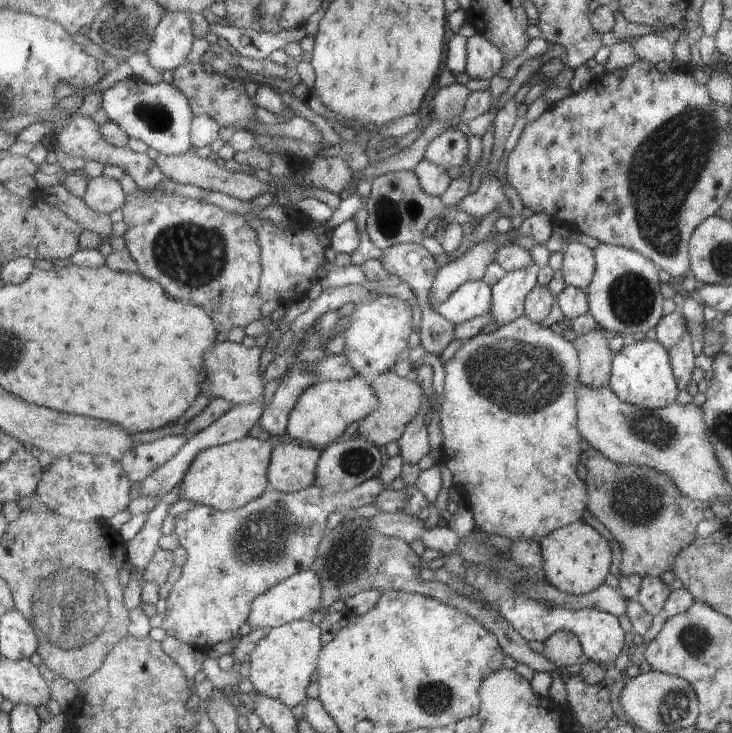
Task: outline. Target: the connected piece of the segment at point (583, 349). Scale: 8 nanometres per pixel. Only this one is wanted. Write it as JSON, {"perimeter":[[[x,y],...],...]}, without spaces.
{"perimeter":[[[601,327],[578,334],[573,342],[580,364],[579,382],[586,386],[609,386],[614,353],[610,350],[609,334]]]}

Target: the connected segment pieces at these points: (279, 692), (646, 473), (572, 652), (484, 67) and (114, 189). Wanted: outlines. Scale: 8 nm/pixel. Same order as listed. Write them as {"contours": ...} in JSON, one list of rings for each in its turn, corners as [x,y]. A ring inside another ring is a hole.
{"contours":[[[[310,619],[272,629],[270,636],[264,638],[252,654],[250,679],[254,690],[278,698],[291,708],[296,708],[300,704],[305,705],[311,698],[318,698],[322,695],[322,688],[318,684],[318,679],[312,681],[312,676],[314,672],[322,676],[320,668],[324,668],[322,656],[326,646],[328,644],[324,644],[322,628]]],[[[585,439],[580,442],[579,462],[586,466],[588,472],[586,480],[584,480],[588,496],[588,511],[610,531],[612,537],[620,544],[622,551],[620,572],[625,576],[659,578],[660,574],[673,571],[675,557],[698,538],[696,526],[704,519],[703,511],[707,507],[707,503],[684,496],[674,486],[676,482],[672,482],[668,474],[656,472],[650,466],[619,464],[608,460]]],[[[560,630],[543,642],[544,656],[559,668],[574,666],[581,660],[582,646],[572,632]]],[[[480,34],[469,38],[469,64],[466,77],[491,80],[504,66],[503,54]]],[[[104,175],[89,180],[89,190],[84,198],[89,208],[104,215],[123,211],[127,196],[122,182]]]]}

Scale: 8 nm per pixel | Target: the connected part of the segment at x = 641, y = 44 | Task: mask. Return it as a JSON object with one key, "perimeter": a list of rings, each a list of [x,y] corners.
{"perimeter":[[[660,34],[634,36],[628,44],[632,46],[638,59],[646,60],[650,64],[670,61],[677,63],[673,54],[674,45],[662,38]]]}

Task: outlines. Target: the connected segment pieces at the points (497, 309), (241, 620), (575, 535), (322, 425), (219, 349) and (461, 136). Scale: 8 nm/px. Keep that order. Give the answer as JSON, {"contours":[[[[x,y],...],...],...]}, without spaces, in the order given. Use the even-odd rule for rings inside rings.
{"contours":[[[[532,262],[527,268],[508,272],[502,280],[492,287],[492,321],[509,324],[525,314],[526,296],[538,285],[539,266]]],[[[380,477],[364,482],[350,492],[314,486],[302,492],[285,494],[270,487],[267,494],[239,510],[224,511],[202,504],[180,515],[175,532],[188,552],[189,559],[183,566],[181,580],[174,585],[167,599],[167,613],[162,628],[169,635],[174,635],[176,639],[198,650],[208,651],[220,642],[231,642],[249,620],[254,602],[260,596],[300,572],[313,570],[333,514],[370,506],[386,490],[389,488]]],[[[584,520],[554,530],[540,540],[539,546],[544,576],[557,590],[577,596],[592,592],[605,584],[612,561],[611,546]]],[[[357,375],[344,381],[324,381],[312,386],[297,403],[292,412],[288,439],[311,447],[327,449],[345,439],[346,430],[354,424],[361,423],[380,406],[376,391],[370,380]]],[[[228,340],[216,344],[212,350],[208,350],[208,352],[204,354],[206,380],[204,380],[204,384],[202,384],[202,393],[210,392],[210,394],[214,396],[214,399],[224,398],[235,405],[250,404],[250,402],[254,402],[254,400],[262,400],[262,398],[264,398],[264,392],[266,392],[266,390],[264,390],[264,388],[266,388],[266,377],[262,375],[262,366],[260,366],[260,364],[262,364],[262,362],[260,362],[262,354],[263,348],[260,346],[246,348],[244,344],[235,344]]],[[[465,128],[444,132],[430,144],[427,159],[446,170],[454,167],[461,168],[468,162],[468,154],[470,154],[468,138],[469,133]]]]}

